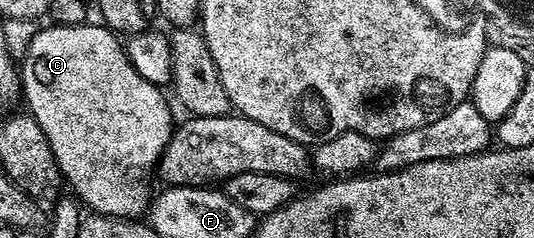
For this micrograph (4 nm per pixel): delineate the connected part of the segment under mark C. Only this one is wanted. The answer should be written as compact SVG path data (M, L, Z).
M49 24L46 25L46 30L45 27L38 29L19 66L23 102L25 98L26 104L29 105L26 106L28 113L33 115L33 118L39 124L39 128L47 136L47 140L51 144L51 152L55 156L55 160L61 169L62 179L64 179L66 183L70 182L70 184L73 185L74 191L72 190L72 193L76 195L86 207L89 205L90 208L88 209L90 211L115 218L133 220L141 216L141 213L144 215L147 207L150 205L149 174L151 178L157 163L161 161L161 154L167 148L169 137L173 135L175 121L173 122L173 114L169 111L169 106L165 103L164 96L161 95L164 94L162 87L151 84L135 70L129 62L129 57L125 51L122 39L118 37L114 31L110 30L109 27L104 24L96 25L97 26L92 26L92 24L86 24L84 26L59 26Z

